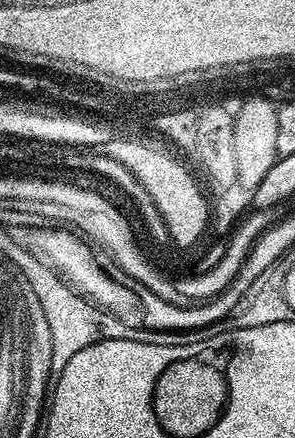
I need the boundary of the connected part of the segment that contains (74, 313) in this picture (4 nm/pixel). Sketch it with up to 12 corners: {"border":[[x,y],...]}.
{"border":[[57,271],[37,292],[52,331],[51,376],[99,341],[140,341],[149,331],[86,307]]}

